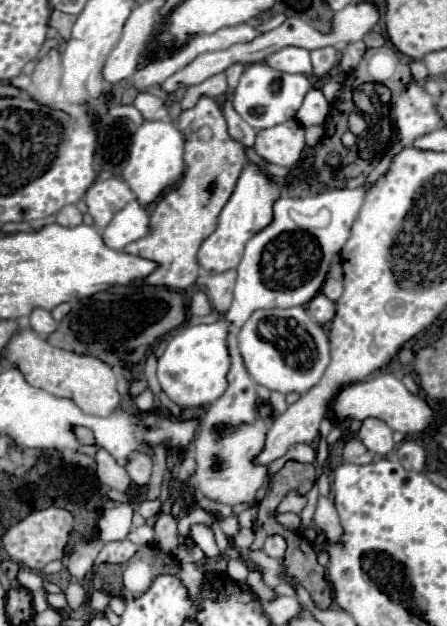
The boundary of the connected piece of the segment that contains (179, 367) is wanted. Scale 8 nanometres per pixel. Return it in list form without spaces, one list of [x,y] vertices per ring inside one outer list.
[[[219,319],[215,323],[203,323],[183,327],[167,343],[163,355],[157,361],[157,379],[165,395],[183,409],[197,409],[217,401],[227,389],[227,373],[231,357],[227,349],[227,335],[231,323]]]

